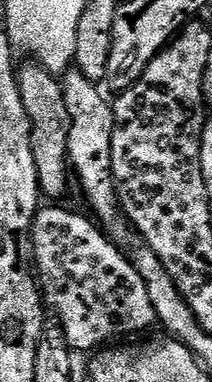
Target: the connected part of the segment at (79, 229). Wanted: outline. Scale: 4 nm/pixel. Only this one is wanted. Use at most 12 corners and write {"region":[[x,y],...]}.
{"region":[[44,205],[32,258],[73,351],[157,321],[146,281],[87,214]]}

